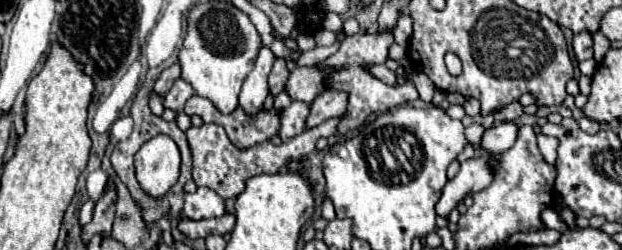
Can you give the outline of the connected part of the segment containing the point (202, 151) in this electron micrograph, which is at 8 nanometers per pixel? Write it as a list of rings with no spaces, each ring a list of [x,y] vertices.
[[[330,119],[330,121],[324,121],[322,125],[314,127],[314,129],[308,129],[304,133],[300,133],[298,137],[292,137],[290,141],[284,141],[282,145],[274,145],[270,141],[264,141],[264,143],[258,143],[250,149],[236,149],[228,137],[226,137],[226,131],[220,127],[220,125],[214,125],[214,123],[204,123],[200,127],[190,127],[186,131],[186,137],[188,137],[188,143],[190,143],[190,151],[192,151],[192,179],[196,185],[202,185],[202,187],[210,187],[214,189],[222,199],[230,199],[230,197],[238,197],[244,187],[246,187],[246,181],[254,175],[262,175],[262,173],[278,173],[278,169],[292,161],[292,159],[298,159],[302,155],[308,155],[316,149],[316,141],[320,137],[330,137],[334,135],[334,125],[338,125],[338,119]]]

